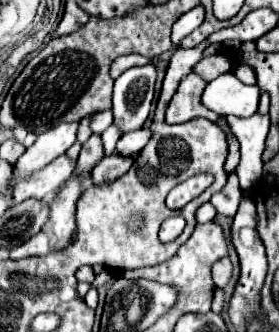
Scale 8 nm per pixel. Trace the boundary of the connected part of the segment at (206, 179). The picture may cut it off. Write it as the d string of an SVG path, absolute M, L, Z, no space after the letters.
M201 173L201 175L193 175L191 179L179 183L177 187L169 192L166 197L166 205L169 209L181 209L183 205L187 205L191 199L195 199L197 195L201 195L209 185L213 183L213 177L209 173Z

